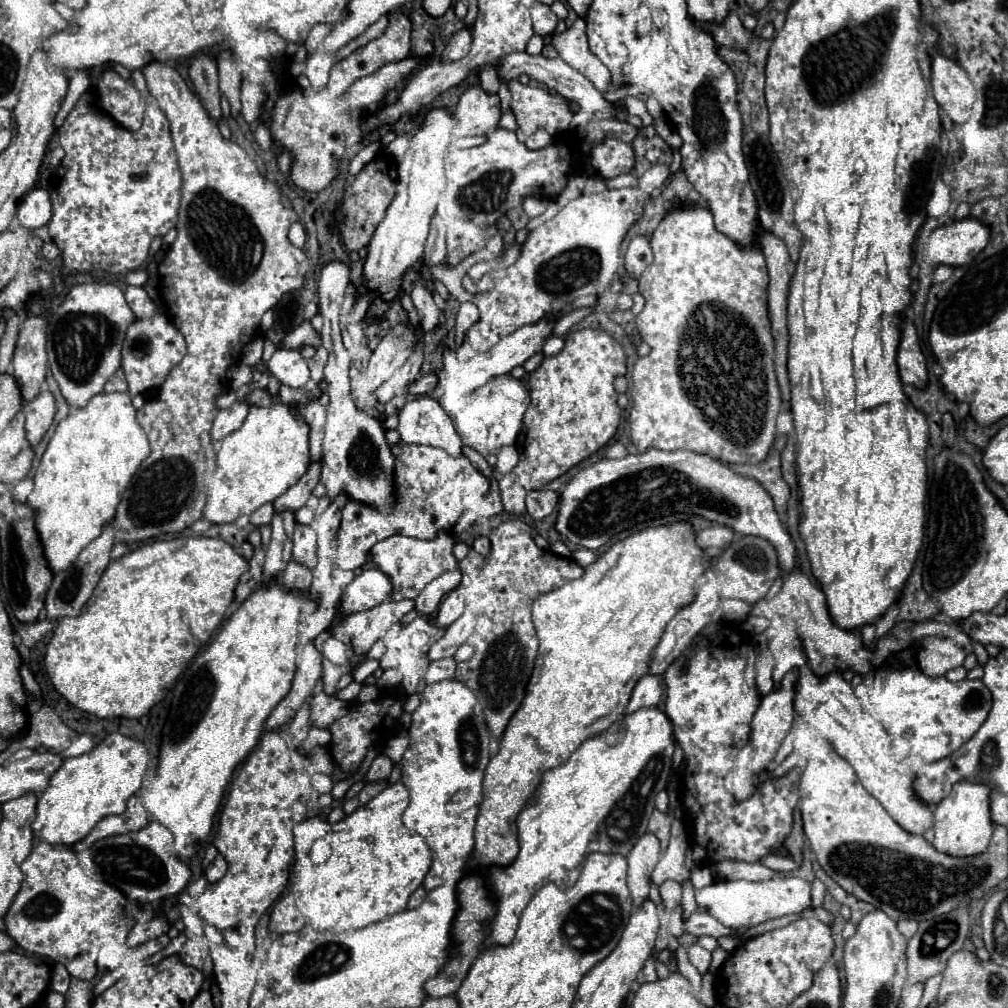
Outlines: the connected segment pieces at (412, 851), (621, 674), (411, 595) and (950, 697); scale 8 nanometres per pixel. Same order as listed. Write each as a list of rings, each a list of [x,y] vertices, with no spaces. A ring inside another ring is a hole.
[[[394,783],[394,785],[388,785],[384,791],[380,791],[368,805],[358,807],[352,815],[344,817],[338,823],[328,823],[318,815],[312,815],[312,817],[308,815],[308,819],[304,819],[294,827],[296,861],[292,867],[286,892],[296,897],[300,913],[304,915],[306,923],[312,929],[346,933],[346,931],[362,929],[366,925],[384,921],[386,917],[392,917],[394,913],[400,913],[406,909],[408,897],[422,885],[432,865],[432,853],[426,841],[422,841],[422,837],[418,835],[412,835],[410,829],[402,825],[402,813],[408,801],[410,801],[408,789],[402,783]],[[316,839],[330,839],[330,845],[332,845],[332,855],[322,865],[314,865],[308,857],[310,847]]]
[[[674,523],[674,525],[666,525],[666,527],[656,527],[656,529],[644,529],[640,533],[630,535],[624,541],[614,543],[602,557],[598,557],[596,563],[588,565],[584,569],[584,575],[580,579],[568,581],[564,587],[544,593],[534,601],[532,607],[532,621],[538,633],[538,641],[540,641],[540,649],[538,649],[538,657],[536,657],[536,665],[534,665],[534,673],[530,677],[530,685],[526,689],[526,697],[520,705],[520,709],[514,713],[514,717],[510,719],[504,737],[500,739],[500,751],[496,757],[490,759],[486,771],[484,771],[484,801],[480,805],[480,813],[476,819],[476,829],[474,829],[474,839],[476,839],[476,847],[474,847],[474,855],[472,859],[466,863],[470,869],[474,867],[488,867],[488,865],[510,865],[516,855],[518,855],[518,835],[516,835],[516,815],[522,811],[522,807],[528,803],[528,799],[534,795],[542,775],[552,769],[558,767],[562,763],[568,761],[568,757],[590,737],[596,737],[600,733],[604,733],[618,717],[622,717],[628,699],[632,695],[634,685],[638,683],[640,677],[646,675],[646,665],[650,665],[650,649],[654,649],[654,645],[658,645],[658,637],[662,637],[662,629],[666,629],[668,621],[674,617],[674,613],[678,611],[678,607],[688,605],[694,599],[694,581],[708,569],[708,561],[698,563],[696,559],[704,555],[704,549],[700,549],[698,545],[694,545],[694,529],[688,523]]]
[[[438,531],[434,539],[414,539],[414,537],[402,537],[394,535],[390,539],[378,541],[370,549],[370,559],[376,563],[376,567],[392,581],[392,599],[416,599],[418,593],[434,579],[440,577],[446,571],[458,569],[458,559],[452,553],[454,539],[448,531]]]
[[[908,647],[874,669],[870,703],[876,719],[892,739],[892,753],[898,759],[918,755],[922,761],[932,763],[952,755],[978,731],[988,717],[992,695],[982,681],[952,683],[946,677],[924,675],[916,663],[916,647]]]

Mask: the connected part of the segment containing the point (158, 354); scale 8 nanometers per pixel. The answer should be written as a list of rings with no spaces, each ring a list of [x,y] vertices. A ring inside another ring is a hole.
[[[130,285],[124,295],[126,295],[130,309],[134,311],[134,315],[138,319],[130,325],[130,329],[126,333],[124,349],[122,349],[122,369],[126,373],[128,393],[130,393],[130,397],[134,397],[138,393],[144,393],[146,389],[160,387],[164,383],[170,369],[174,365],[178,365],[182,361],[182,357],[186,355],[186,341],[184,341],[182,333],[176,329],[174,321],[158,311],[158,307],[148,297],[144,287]]]

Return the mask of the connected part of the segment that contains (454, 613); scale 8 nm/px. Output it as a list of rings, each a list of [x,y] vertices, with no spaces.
[[[458,589],[450,591],[446,595],[446,599],[440,603],[440,609],[438,609],[438,617],[432,617],[430,623],[436,625],[436,627],[448,627],[450,623],[454,623],[464,611],[464,599],[460,595]]]

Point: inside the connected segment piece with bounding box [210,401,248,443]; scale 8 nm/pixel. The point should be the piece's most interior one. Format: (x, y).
(229, 420)

